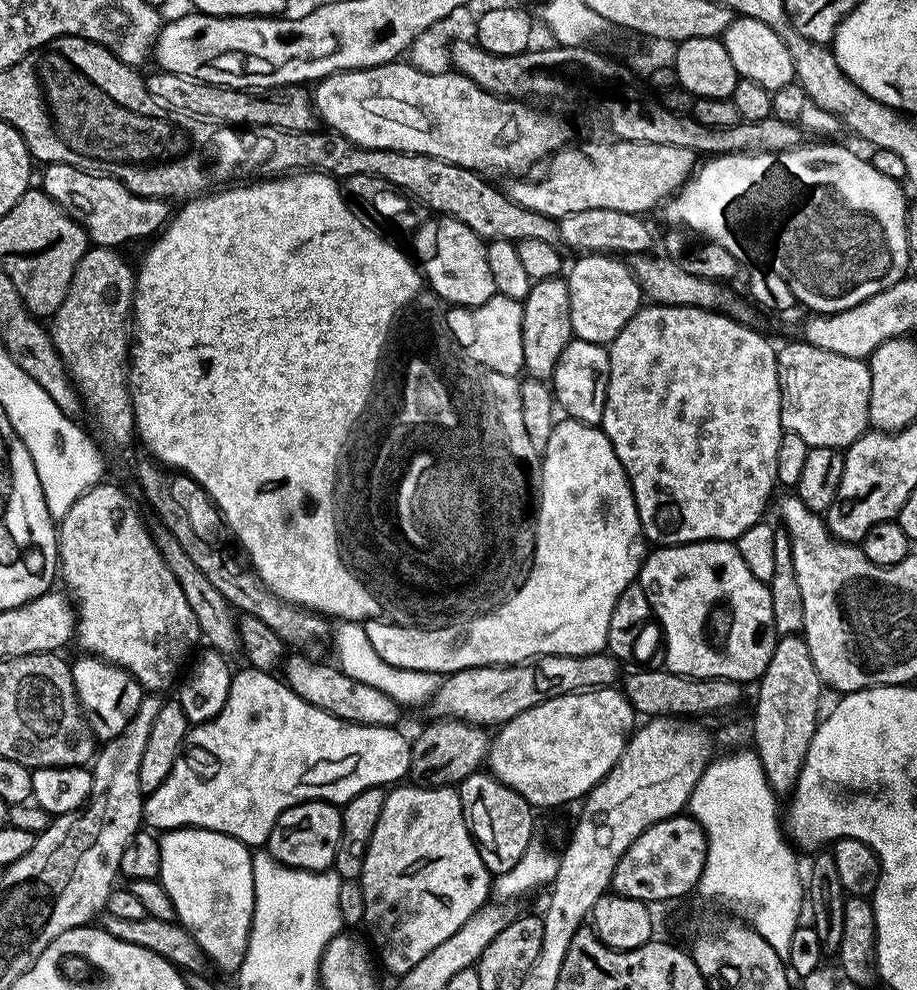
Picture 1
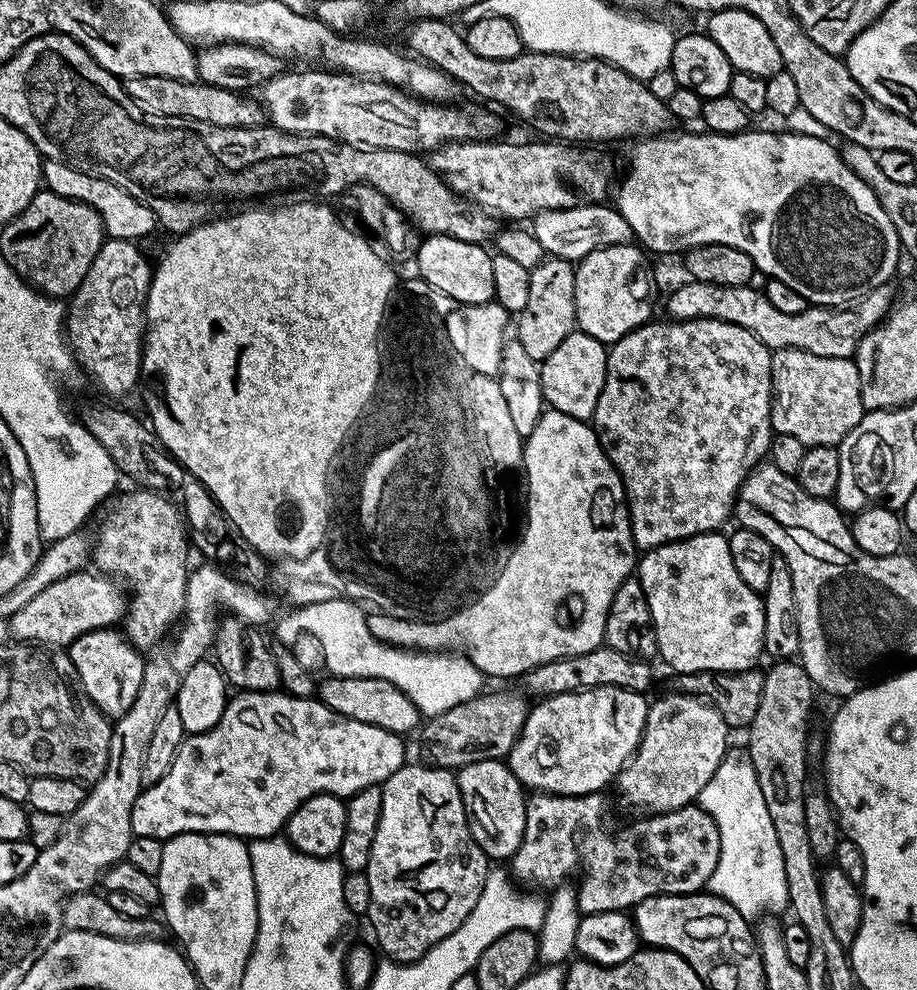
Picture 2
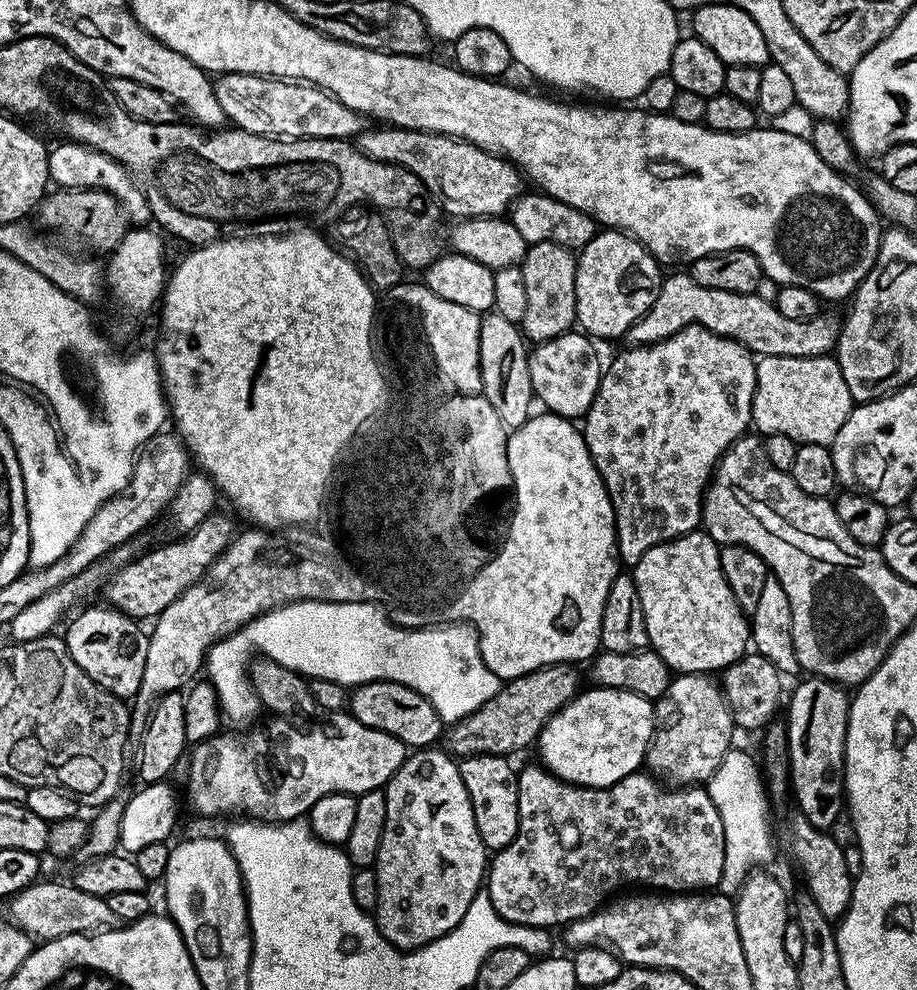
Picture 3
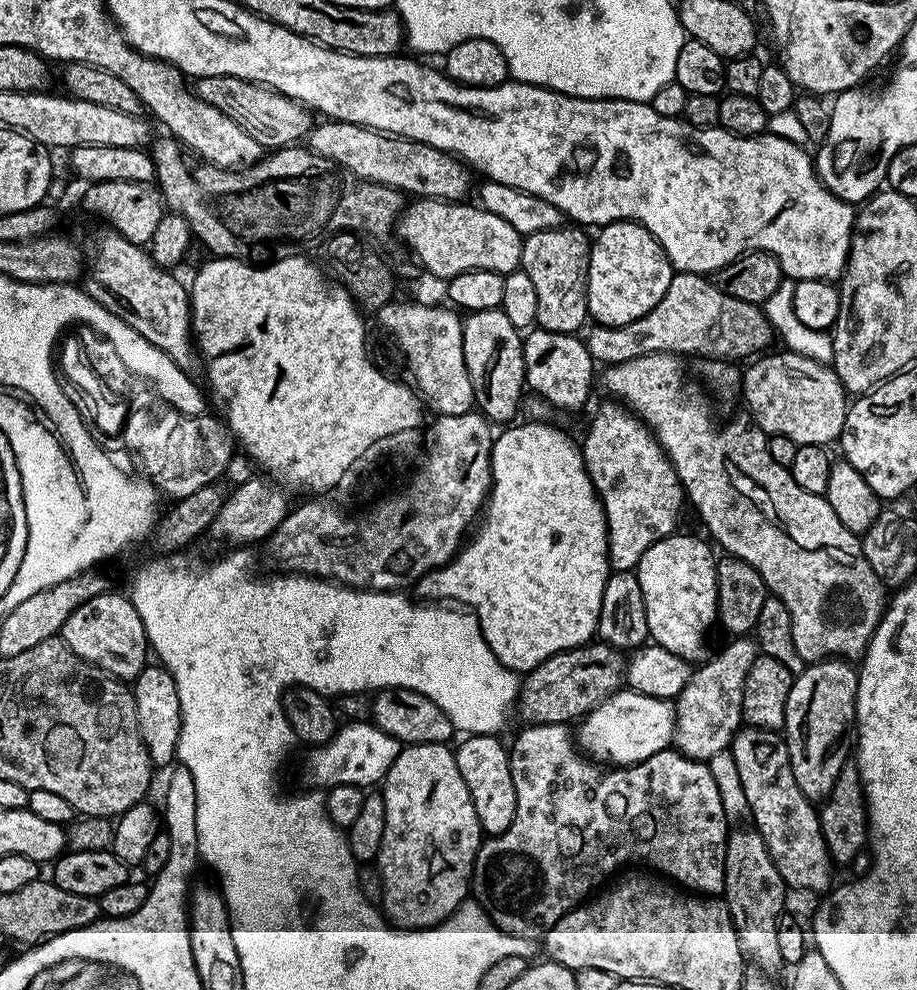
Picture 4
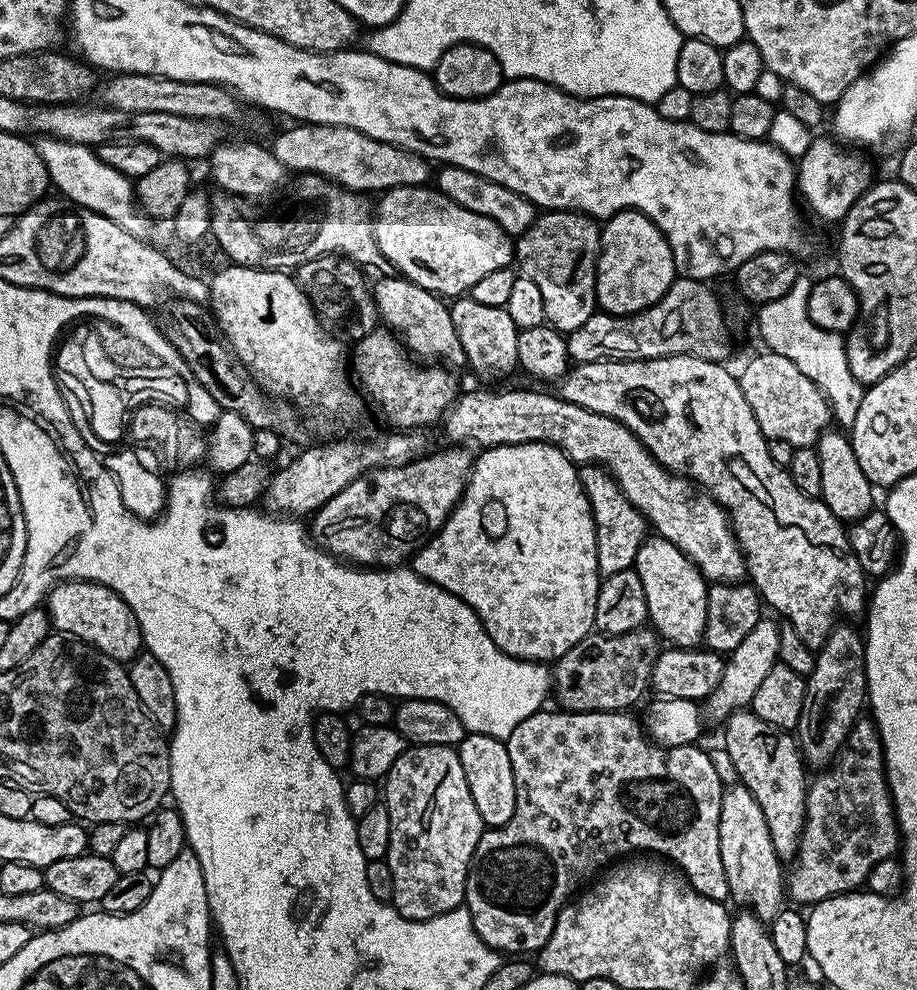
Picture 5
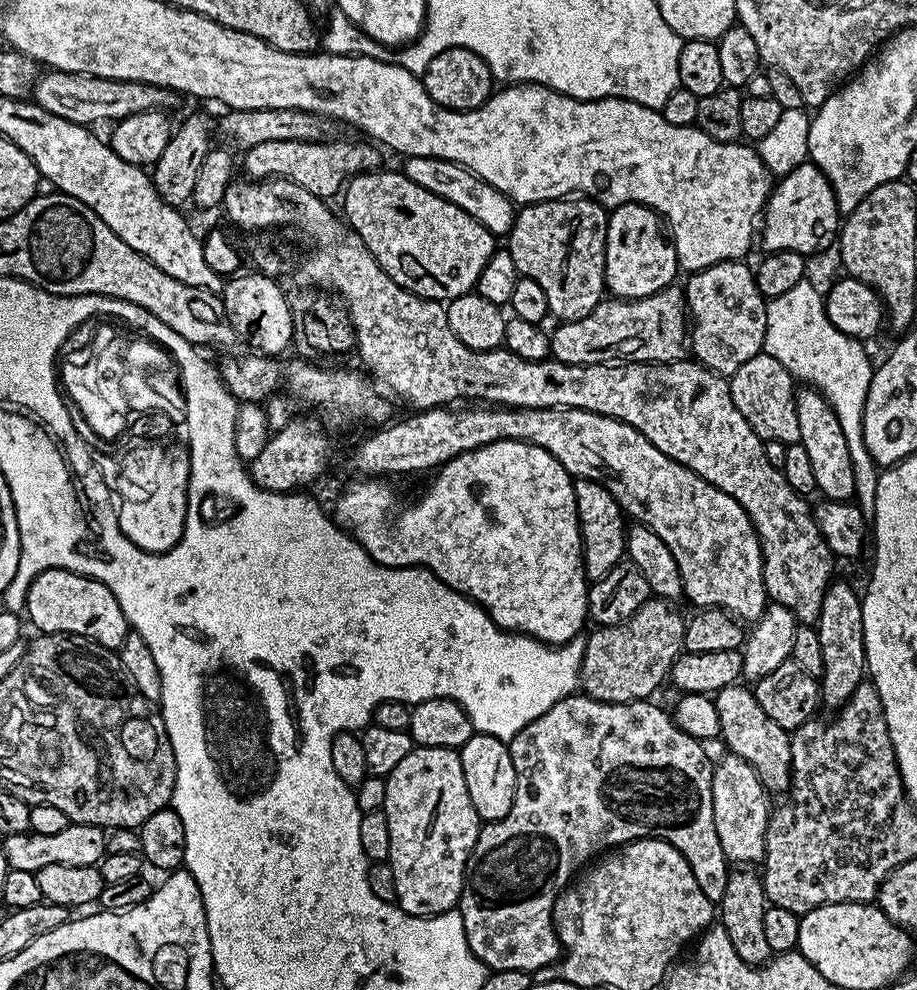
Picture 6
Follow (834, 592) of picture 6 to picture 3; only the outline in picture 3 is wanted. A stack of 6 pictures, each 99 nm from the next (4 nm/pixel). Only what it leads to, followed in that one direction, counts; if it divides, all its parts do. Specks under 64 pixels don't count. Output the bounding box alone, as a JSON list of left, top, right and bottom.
[786,678,850,830]

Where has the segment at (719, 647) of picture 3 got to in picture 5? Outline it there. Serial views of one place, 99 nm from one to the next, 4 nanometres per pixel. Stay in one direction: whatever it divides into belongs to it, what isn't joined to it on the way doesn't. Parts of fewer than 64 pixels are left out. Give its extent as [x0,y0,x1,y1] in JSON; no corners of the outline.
[634,534,709,648]

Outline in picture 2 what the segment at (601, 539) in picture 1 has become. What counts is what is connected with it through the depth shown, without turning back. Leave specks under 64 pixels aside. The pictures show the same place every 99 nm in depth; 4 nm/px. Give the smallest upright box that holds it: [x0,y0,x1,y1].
[368,410,638,678]

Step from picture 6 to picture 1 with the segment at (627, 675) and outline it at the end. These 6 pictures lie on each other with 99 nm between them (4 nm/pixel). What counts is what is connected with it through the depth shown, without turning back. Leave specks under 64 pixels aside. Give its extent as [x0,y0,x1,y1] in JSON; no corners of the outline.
[407,718,490,788]

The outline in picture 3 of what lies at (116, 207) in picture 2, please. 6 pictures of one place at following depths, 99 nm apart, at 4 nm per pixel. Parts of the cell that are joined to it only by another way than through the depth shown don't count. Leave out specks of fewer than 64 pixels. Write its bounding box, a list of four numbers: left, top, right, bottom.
[48,142,152,226]

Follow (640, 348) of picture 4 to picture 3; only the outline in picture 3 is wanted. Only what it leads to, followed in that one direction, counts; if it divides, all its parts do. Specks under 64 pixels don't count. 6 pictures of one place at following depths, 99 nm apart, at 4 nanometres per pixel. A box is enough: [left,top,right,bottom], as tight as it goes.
[626,275,842,356]

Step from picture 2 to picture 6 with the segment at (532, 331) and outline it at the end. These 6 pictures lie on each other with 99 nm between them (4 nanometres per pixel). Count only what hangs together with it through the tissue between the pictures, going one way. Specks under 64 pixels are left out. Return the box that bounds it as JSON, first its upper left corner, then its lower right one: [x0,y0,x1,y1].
[506,198,609,321]

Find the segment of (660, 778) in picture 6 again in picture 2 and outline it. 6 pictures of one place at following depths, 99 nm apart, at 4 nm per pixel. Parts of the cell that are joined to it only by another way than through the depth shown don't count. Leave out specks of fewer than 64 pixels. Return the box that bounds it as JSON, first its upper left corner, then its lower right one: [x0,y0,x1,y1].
[510,794,719,913]

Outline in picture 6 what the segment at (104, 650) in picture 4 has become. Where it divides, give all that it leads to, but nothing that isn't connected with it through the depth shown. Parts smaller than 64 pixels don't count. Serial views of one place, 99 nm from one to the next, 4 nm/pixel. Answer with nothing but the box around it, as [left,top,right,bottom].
[26,568,130,650]

